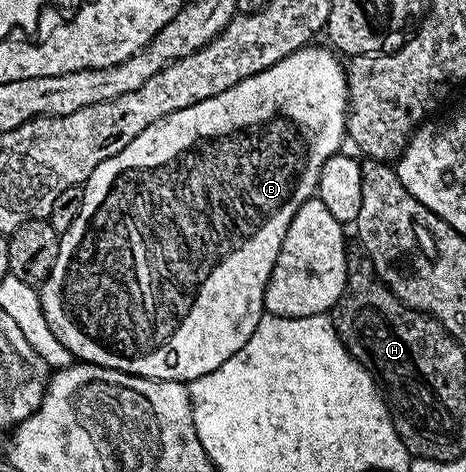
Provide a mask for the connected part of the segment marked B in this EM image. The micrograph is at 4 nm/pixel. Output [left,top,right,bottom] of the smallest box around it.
[38,45,347,381]

